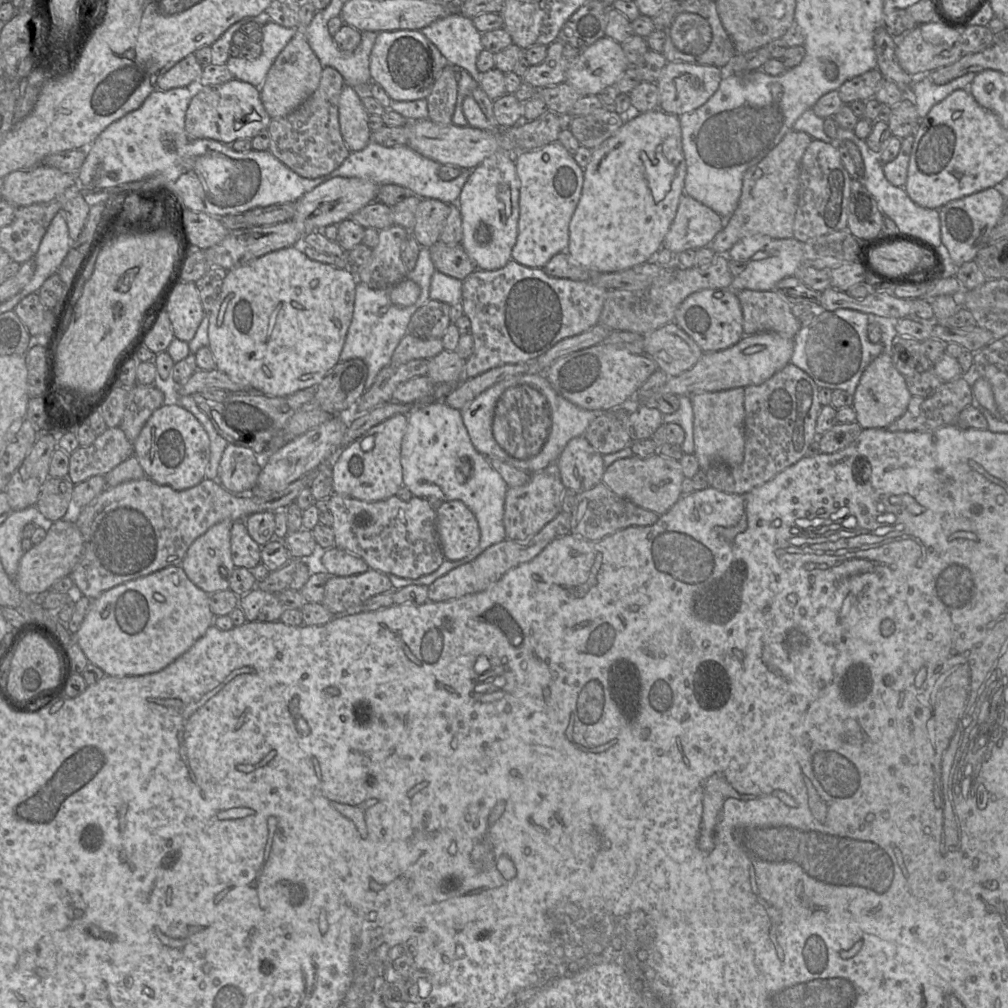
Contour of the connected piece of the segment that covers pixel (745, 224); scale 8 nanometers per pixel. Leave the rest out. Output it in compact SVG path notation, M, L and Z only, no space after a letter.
M791 129L763 160L745 173L739 204L710 244L716 254L727 254L738 241L750 236L794 238L801 162L812 139L806 132Z

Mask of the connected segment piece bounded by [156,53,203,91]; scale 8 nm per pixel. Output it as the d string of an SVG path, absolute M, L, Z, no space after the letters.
M191 53L166 73L159 76L156 81L156 88L166 91L172 88L189 86L199 80L202 70L203 67L198 62L195 54Z

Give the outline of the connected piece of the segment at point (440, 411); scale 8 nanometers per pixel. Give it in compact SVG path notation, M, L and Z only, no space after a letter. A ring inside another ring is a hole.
M434 401L429 404L413 404L414 408L408 413L408 426L402 439L401 464L403 485L412 492L414 497L436 497L442 501L462 501L475 515L480 528L478 546L466 557L460 560L444 559L440 567L427 575L416 579L402 578L394 574L386 574L395 590L408 585L431 585L437 578L450 570L474 560L488 547L506 539L504 527L504 505L508 486L502 476L491 466L489 460L480 454L473 446L467 429L462 421L461 411L450 407L445 401Z

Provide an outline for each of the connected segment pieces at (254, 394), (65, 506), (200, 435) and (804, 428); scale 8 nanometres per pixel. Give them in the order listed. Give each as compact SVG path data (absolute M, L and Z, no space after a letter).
M316 386L297 391L287 397L268 396L257 391L230 393L222 402L208 401L201 394L195 394L197 406L210 419L216 432L229 444L252 449L265 459L265 449L272 438L282 430L292 415L304 404L314 400Z
M49 477L42 485L36 507L51 521L63 519L72 507L74 484L67 477Z
M164 404L155 410L133 445L146 477L159 485L182 491L205 479L210 461L209 436L198 419L179 404Z
M788 363L772 377L759 385L744 387L744 458L740 465L730 467L714 464L705 471L709 487L726 493L746 493L768 482L787 467L805 457L810 444L818 438L816 421L822 405L819 387L803 370Z

